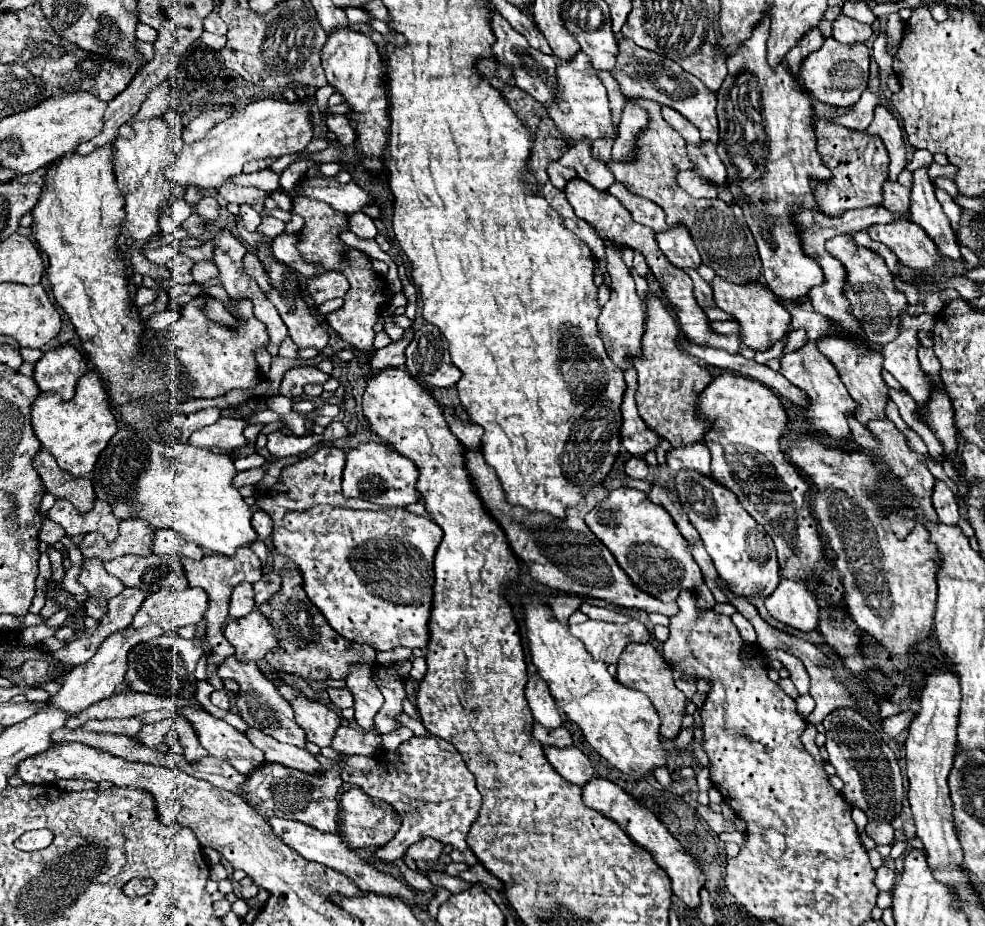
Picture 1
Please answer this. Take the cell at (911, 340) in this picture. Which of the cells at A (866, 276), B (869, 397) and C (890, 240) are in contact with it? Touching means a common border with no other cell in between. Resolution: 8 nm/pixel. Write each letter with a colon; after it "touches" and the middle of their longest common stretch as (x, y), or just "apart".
A: touches (899, 331)
B: touches (882, 360)
C: apart

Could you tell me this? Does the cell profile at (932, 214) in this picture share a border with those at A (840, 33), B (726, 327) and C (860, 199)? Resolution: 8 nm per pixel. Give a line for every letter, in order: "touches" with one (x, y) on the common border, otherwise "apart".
A: apart
B: apart
C: apart

